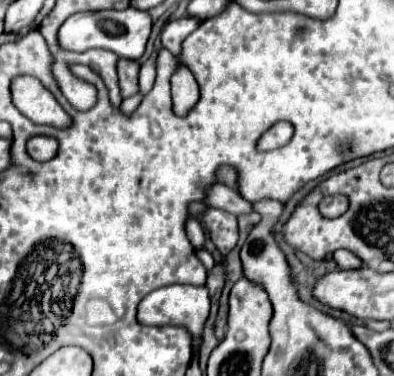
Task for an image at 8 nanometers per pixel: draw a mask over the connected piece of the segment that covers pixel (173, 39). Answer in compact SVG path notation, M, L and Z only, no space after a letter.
M181 18L181 20L173 20L165 26L163 34L161 34L161 42L172 54L179 54L181 52L181 45L183 38L187 38L197 26L199 26L199 18Z

